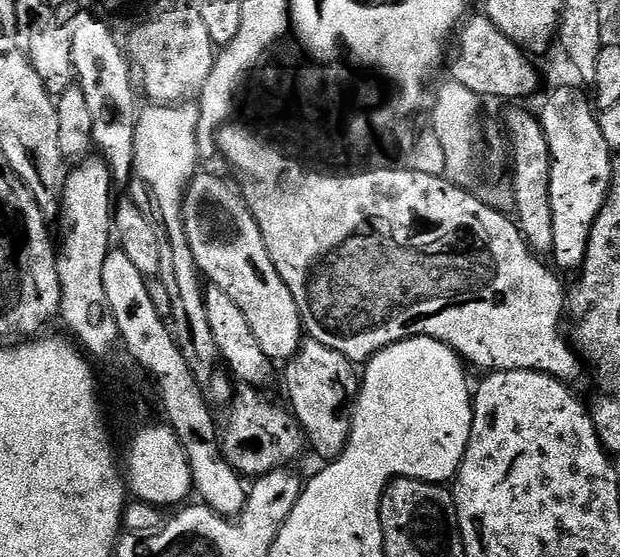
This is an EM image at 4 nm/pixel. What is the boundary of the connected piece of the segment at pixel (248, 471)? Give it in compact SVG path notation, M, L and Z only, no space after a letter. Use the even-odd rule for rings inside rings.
M241 385L239 389L228 407L218 414L218 441L225 461L248 480L255 480L269 470L291 467L292 461L306 450L300 425L283 405L272 406L271 400L257 387Z

